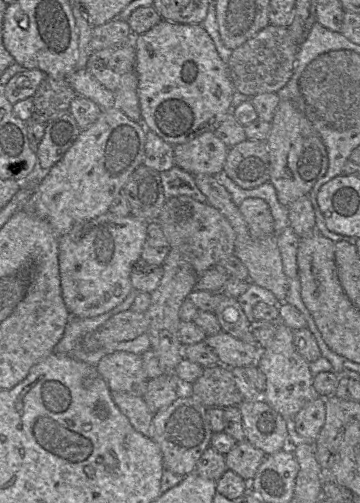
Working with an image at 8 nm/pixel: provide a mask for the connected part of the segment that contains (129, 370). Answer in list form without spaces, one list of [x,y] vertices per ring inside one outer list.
[[[116,351],[104,356],[97,369],[112,392],[143,397],[149,379],[144,370],[142,355]]]

